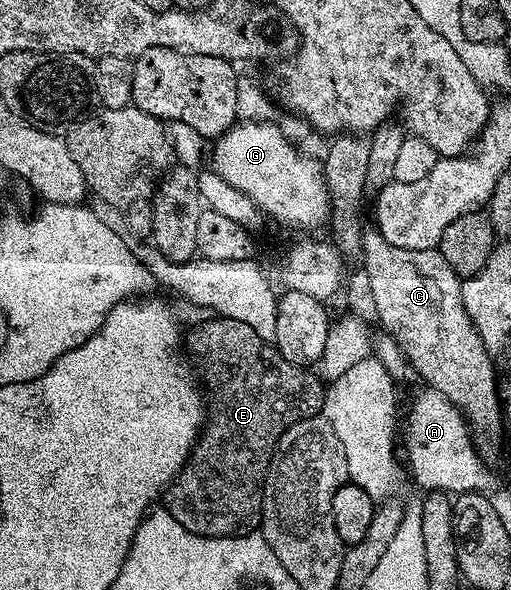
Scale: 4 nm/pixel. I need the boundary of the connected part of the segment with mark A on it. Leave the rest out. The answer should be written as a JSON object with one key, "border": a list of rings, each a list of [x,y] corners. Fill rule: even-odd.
{"border":[[[431,388],[422,390],[410,404],[410,413],[406,416],[406,452],[415,482],[426,488],[427,493],[485,493],[490,490],[486,488],[494,484],[494,476],[482,465],[483,457],[476,451],[475,441],[462,413],[448,402],[444,394]]]}

